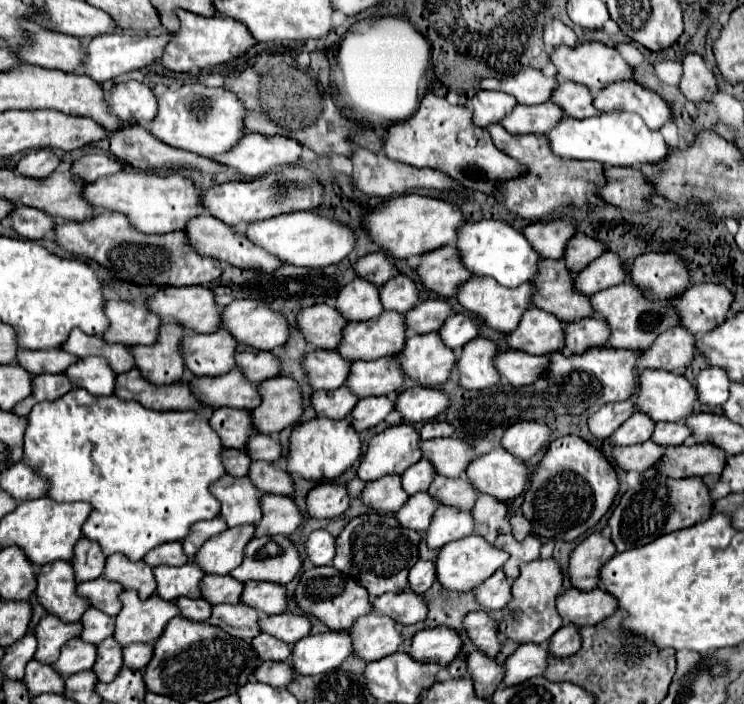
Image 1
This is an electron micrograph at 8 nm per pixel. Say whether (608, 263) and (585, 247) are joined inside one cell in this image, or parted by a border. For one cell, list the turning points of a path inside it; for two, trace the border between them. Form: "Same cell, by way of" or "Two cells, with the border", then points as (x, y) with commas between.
Two cells, with the border (577, 274), (581, 270), (584, 270), (593, 260), (596, 260), (599, 256), (602, 256), (606, 251)

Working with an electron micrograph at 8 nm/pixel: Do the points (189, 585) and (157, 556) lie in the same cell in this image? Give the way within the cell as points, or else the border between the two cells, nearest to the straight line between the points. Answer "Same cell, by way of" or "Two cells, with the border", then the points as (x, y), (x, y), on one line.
Two cells, with the border (153, 568), (162, 565), (179, 567), (184, 566), (185, 564), (187, 564), (187, 562), (190, 561)

